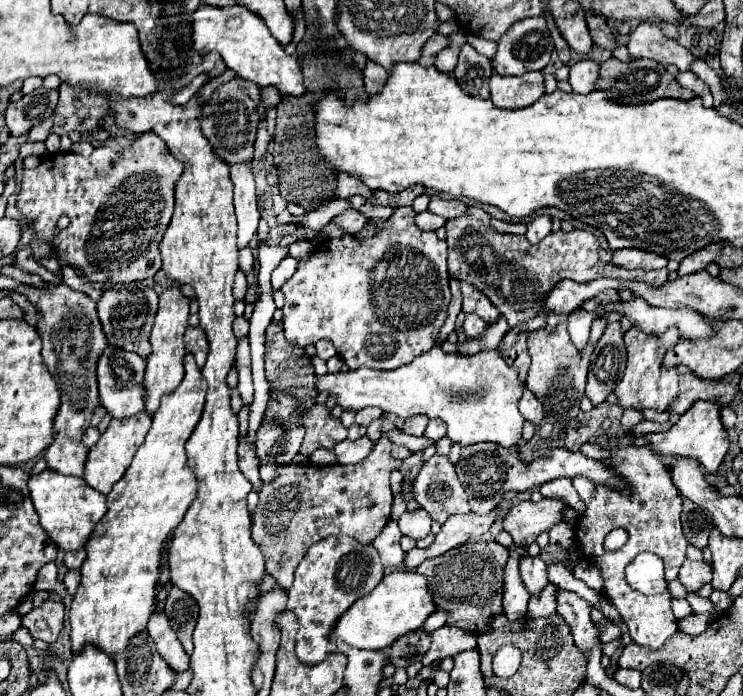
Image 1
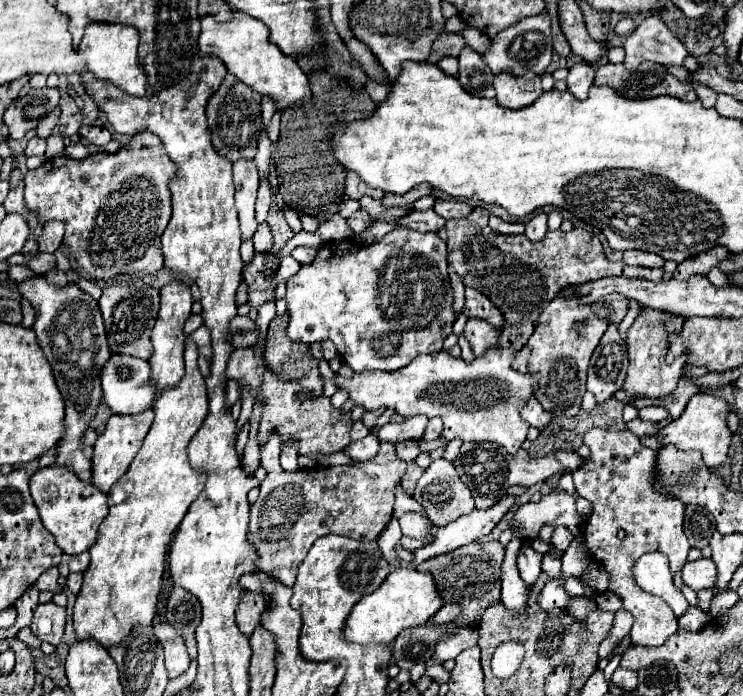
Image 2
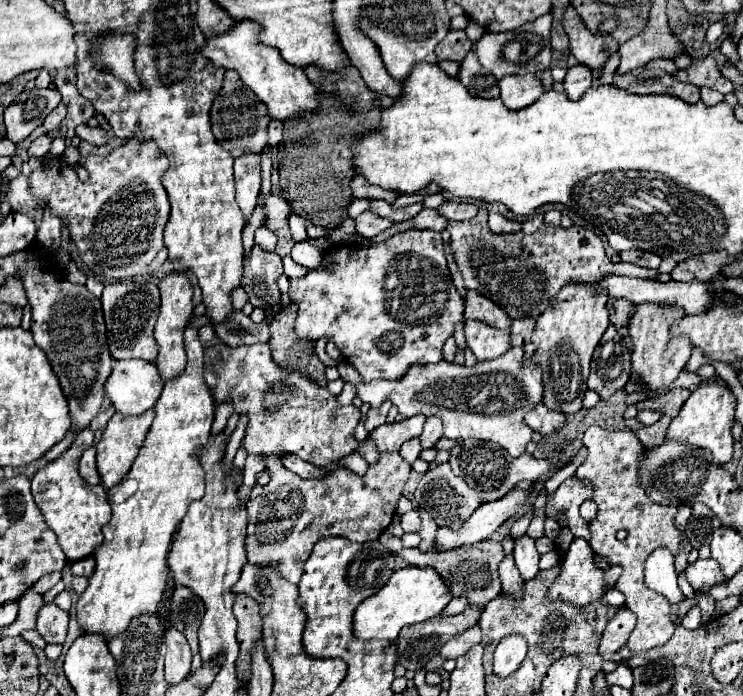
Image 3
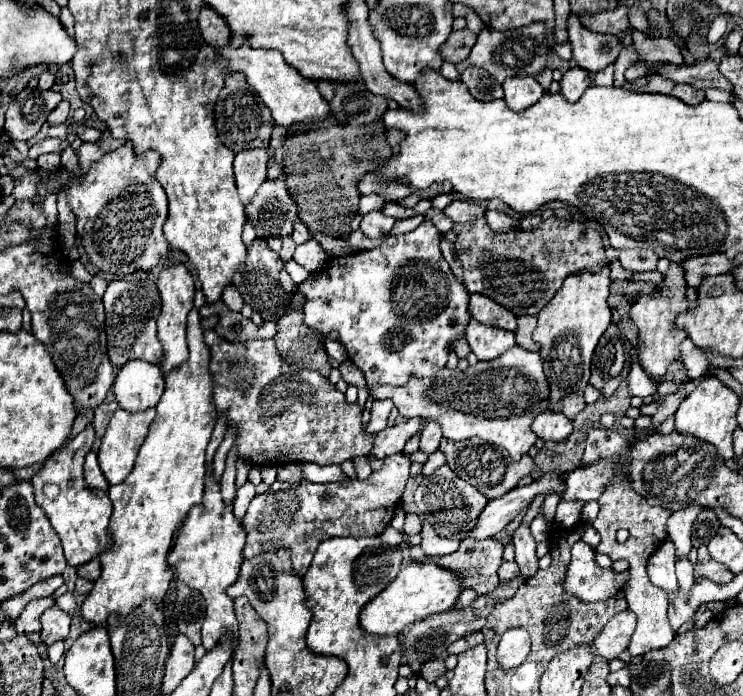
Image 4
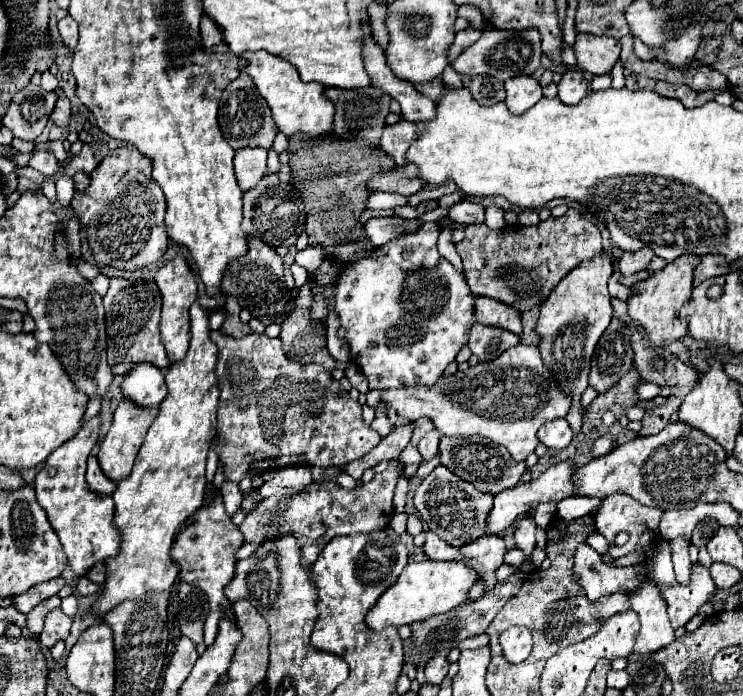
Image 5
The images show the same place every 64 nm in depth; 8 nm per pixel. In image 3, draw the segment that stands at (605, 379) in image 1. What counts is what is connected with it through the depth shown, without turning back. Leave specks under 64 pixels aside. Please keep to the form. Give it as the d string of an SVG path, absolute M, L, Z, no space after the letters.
M610 324L604 332L596 354L592 356L592 370L588 388L596 390L602 400L624 388L630 378L630 350L618 330Z

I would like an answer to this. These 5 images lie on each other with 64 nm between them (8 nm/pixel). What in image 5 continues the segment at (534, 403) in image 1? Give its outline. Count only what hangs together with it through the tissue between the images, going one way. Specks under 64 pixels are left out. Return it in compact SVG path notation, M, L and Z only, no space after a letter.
M564 418L560 420L552 420L548 424L544 424L540 430L538 430L538 440L552 448L552 450L562 450L566 448L570 442L572 442L572 430L568 426L568 422Z

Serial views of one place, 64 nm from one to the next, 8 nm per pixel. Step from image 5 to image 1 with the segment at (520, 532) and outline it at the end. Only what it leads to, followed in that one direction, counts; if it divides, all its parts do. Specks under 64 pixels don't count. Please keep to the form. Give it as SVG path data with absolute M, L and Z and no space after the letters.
M524 554L520 558L520 576L522 576L522 580L524 580L524 584L532 596L536 592L542 592L542 588L548 584L546 562L540 556Z

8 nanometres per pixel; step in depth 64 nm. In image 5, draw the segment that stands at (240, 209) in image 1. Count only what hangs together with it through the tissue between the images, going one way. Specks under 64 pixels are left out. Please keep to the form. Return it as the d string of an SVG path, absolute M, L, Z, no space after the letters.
M240 148L234 156L234 170L242 190L252 188L266 174L266 150L264 148Z

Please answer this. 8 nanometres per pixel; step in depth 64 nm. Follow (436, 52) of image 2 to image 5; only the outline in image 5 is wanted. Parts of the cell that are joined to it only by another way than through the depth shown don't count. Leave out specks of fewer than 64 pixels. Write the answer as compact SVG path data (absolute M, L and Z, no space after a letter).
M468 28L468 30L462 30L456 34L452 46L450 46L450 62L456 60L454 56L458 56L460 52L464 52L464 48L468 48L470 44L474 44L478 38L482 36L482 30L476 30L476 28Z

